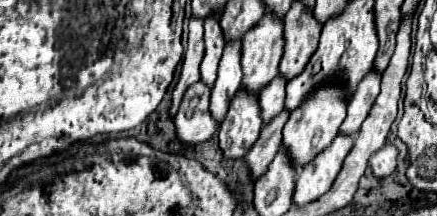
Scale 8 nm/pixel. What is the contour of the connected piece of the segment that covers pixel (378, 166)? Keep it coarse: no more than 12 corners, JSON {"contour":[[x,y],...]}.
{"contour":[[384,145],[370,157],[368,165],[376,177],[394,173],[398,149]]}

